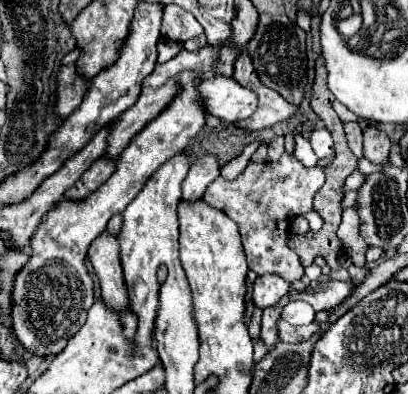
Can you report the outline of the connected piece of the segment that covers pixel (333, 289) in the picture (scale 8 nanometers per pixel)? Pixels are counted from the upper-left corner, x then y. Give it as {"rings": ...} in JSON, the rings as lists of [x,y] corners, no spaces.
{"rings":[[[349,279],[349,281],[329,281],[329,283],[321,283],[317,289],[305,289],[305,291],[295,291],[291,289],[289,299],[305,299],[307,303],[313,305],[315,311],[331,311],[337,309],[355,289],[357,281]]]}

